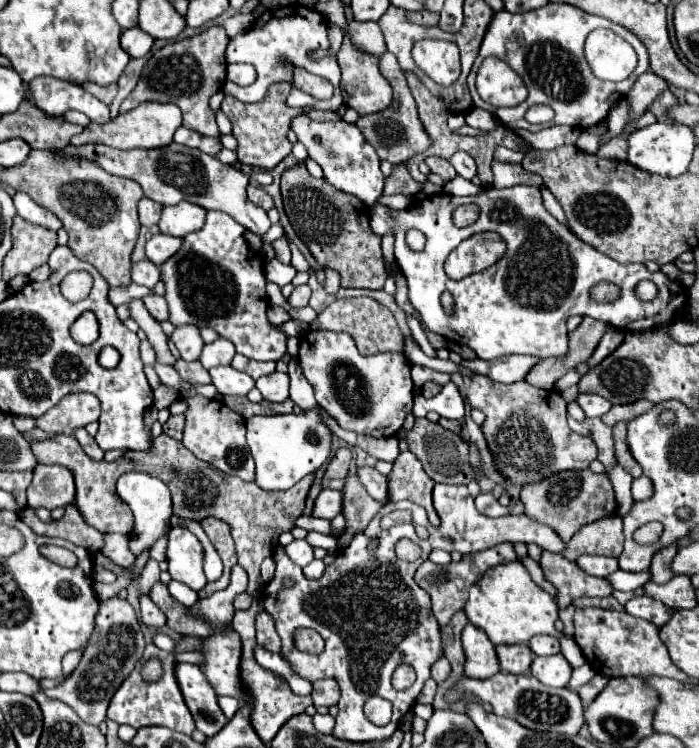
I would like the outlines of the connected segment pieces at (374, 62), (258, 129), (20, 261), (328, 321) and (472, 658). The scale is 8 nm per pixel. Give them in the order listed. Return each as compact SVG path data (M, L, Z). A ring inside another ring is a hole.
M348 36L344 38L344 44L342 44L340 52L338 52L338 64L342 68L342 96L344 96L344 104L348 108L354 108L360 116L366 116L366 114L382 112L390 104L392 88L388 86L388 82L378 72L378 58L372 56L372 54L358 52L350 44Z
M272 84L266 98L256 104L244 104L236 98L224 98L222 112L232 122L232 136L238 140L236 154L242 164L270 170L292 152L292 144L288 140L288 130L290 130L290 122L298 110L292 110L286 106L288 92L290 92L288 84Z
M20 216L12 226L14 246L4 258L4 280L12 280L16 274L30 274L34 268L48 262L50 252L56 248L56 232L30 224Z
M358 296L358 298L344 298L332 302L324 312L318 314L318 318L310 324L312 330L324 328L324 330L334 330L334 332L346 332L354 338L360 354L370 356L378 352L398 352L404 354L404 336L394 320L394 314L380 302L368 296Z
M466 624L462 630L462 648L464 648L464 674L472 678L488 678L500 670L494 644L488 636L474 624Z

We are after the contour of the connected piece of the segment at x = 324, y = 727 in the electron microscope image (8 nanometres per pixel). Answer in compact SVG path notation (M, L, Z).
M314 714L314 726L318 732L332 732L334 730L334 718L330 714Z

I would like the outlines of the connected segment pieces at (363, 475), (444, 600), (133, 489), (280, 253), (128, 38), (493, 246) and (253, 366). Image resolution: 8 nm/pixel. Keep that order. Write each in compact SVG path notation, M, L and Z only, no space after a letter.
M358 466L358 478L360 478L360 484L368 490L368 494L374 498L374 500L380 500L380 502L388 502L388 482L386 482L386 476L382 476L376 468L372 466Z
M502 542L502 544L496 544L488 550L480 550L480 552L472 552L472 554L464 554L460 562L450 562L446 566L436 566L434 562L426 560L422 562L422 566L416 570L414 574L414 580L416 584L426 590L432 598L432 614L436 614L436 620L440 626L446 626L450 622L450 618L454 616L454 612L462 610L466 600L468 600L468 588L482 578L482 574L492 568L492 566L498 566L498 564L504 564L504 562L512 562L516 560L516 554L514 554L514 544L510 542Z
M142 472L122 474L116 482L116 490L118 490L118 496L130 506L130 510L134 510L136 524L134 524L134 530L130 534L130 548L138 556L146 546L152 546L156 542L156 538L160 538L164 534L166 522L172 516L170 490L160 478L150 476L150 474L142 474Z
M282 236L278 240L272 242L274 250L276 250L276 258L282 262L282 264L290 264L290 246L288 246L288 238Z
M138 26L136 28L128 28L128 30L122 30L122 36L120 36L120 46L124 52L128 52L132 58L140 58L140 56L146 56L150 52L154 44L154 38L148 36L144 30L140 30Z
M480 232L464 240L446 258L444 270L452 280L460 280L468 274L474 274L492 266L504 256L504 252L506 252L504 240L496 232Z
M236 354L232 360L232 366L240 372L250 374L254 380L266 374L272 374L276 370L276 362L258 362L258 360L248 360L242 354Z

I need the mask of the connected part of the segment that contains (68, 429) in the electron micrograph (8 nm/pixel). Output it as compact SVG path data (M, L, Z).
M88 392L64 396L46 414L36 418L36 426L44 432L72 436L78 428L100 418L100 400Z

